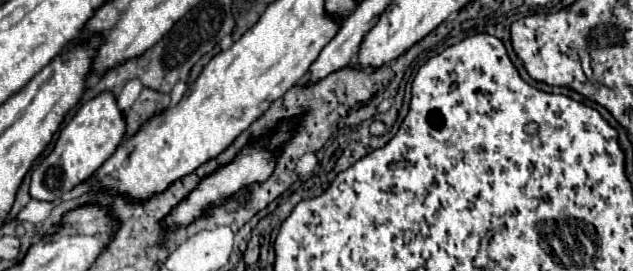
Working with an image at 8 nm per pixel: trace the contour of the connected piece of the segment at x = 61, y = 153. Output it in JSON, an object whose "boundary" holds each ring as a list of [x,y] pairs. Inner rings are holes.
{"boundary":[[[110,92],[88,100],[80,106],[76,116],[64,126],[58,142],[50,156],[46,156],[34,170],[30,178],[30,196],[34,200],[54,202],[64,192],[70,192],[76,184],[90,178],[116,150],[126,132],[126,122],[116,106],[116,98]]]}

